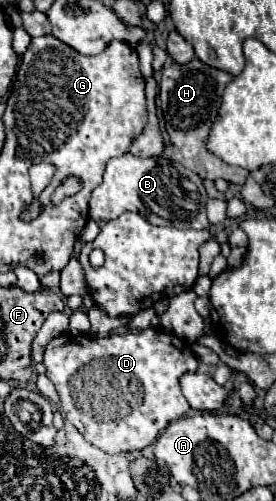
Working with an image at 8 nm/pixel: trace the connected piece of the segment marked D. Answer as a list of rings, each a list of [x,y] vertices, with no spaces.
[[[159,327],[121,331],[97,339],[61,335],[49,341],[43,365],[53,381],[67,421],[95,447],[107,453],[135,453],[157,441],[161,429],[189,411],[179,377],[197,371],[193,349]]]

